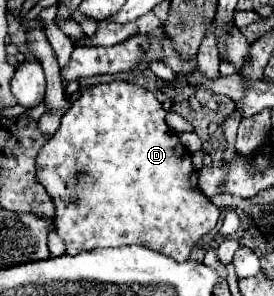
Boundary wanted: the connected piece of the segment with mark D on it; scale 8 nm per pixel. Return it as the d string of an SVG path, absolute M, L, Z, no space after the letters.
M126 81L88 87L64 113L60 129L36 157L36 179L54 201L54 227L68 255L100 247L142 245L184 261L194 245L216 227L220 207L198 189L192 155L168 129L164 117L166 111L152 91Z

